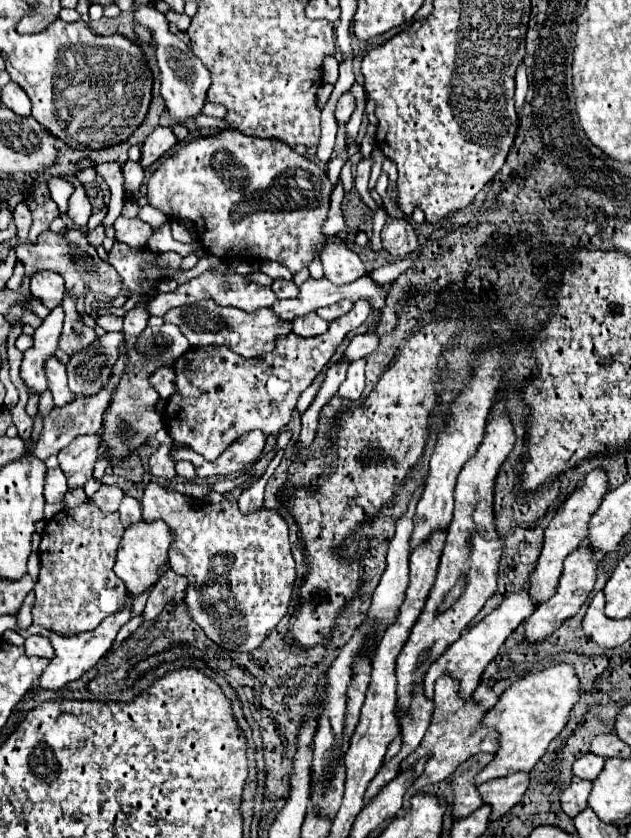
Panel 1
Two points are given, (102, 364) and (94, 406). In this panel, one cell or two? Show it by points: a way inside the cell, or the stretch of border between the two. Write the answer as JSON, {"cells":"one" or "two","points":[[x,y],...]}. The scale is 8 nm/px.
{"cells":"two","points":[[74,398],[97,396],[109,384],[109,381],[112,377],[113,367],[116,365],[117,359],[120,357],[121,343],[124,342]]}

